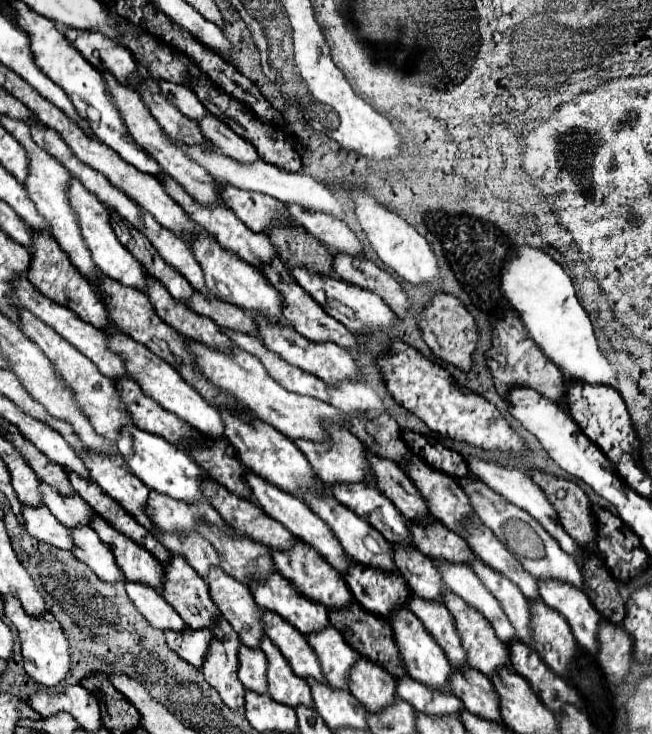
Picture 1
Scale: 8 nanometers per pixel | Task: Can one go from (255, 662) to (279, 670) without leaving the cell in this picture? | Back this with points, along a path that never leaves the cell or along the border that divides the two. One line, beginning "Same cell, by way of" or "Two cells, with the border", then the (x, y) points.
Two cells, with the border (260, 648), (261, 651), (265, 653), (268, 661), (268, 694)

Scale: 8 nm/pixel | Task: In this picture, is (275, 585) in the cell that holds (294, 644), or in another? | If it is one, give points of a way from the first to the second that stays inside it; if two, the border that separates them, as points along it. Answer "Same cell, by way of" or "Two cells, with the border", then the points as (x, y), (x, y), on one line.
Two cells, with the border (264, 610), (277, 613), (279, 617), (282, 617), (288, 624), (291, 624), (292, 628), (307, 636)

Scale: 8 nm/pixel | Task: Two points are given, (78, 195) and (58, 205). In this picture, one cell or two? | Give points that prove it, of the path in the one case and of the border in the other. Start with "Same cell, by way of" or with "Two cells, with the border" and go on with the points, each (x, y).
Two cells, with the border (72, 178), (68, 186), (68, 200), (71, 202), (71, 207), (75, 210), (76, 216), (79, 218), (80, 232), (83, 234), (83, 239), (91, 250)

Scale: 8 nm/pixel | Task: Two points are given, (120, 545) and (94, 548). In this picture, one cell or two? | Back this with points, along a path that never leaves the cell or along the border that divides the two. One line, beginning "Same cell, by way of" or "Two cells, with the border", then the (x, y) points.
Two cells, with the border (91, 527), (105, 543), (108, 543), (108, 548), (111, 548), (111, 551), (114, 553), (115, 561), (119, 565), (119, 569), (123, 571), (126, 582)

